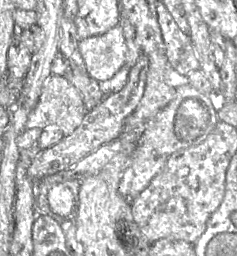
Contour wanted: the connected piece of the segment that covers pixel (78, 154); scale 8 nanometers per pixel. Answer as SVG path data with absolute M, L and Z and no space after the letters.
M142 53L136 64L130 69L128 81L123 89L107 94L99 105L85 114L81 124L71 134L64 136L56 145L40 150L27 170L34 184L48 176L71 169L82 158L120 136L125 119L137 108L143 98L148 69L149 59Z

